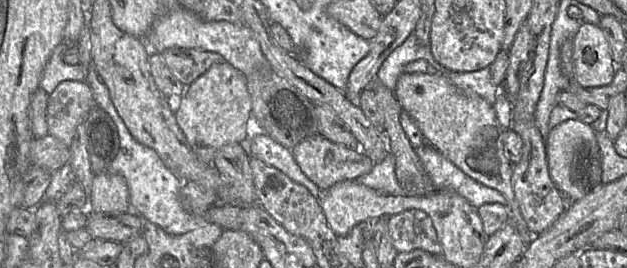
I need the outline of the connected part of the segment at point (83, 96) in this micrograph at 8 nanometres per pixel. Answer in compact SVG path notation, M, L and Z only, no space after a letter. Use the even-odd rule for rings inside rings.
M63 81L49 95L47 102L46 121L50 135L63 144L70 146L70 161L77 181L81 184L86 195L90 197L94 172L91 168L91 161L86 147L86 131L84 127L85 116L89 109L95 104L93 93L85 81Z

